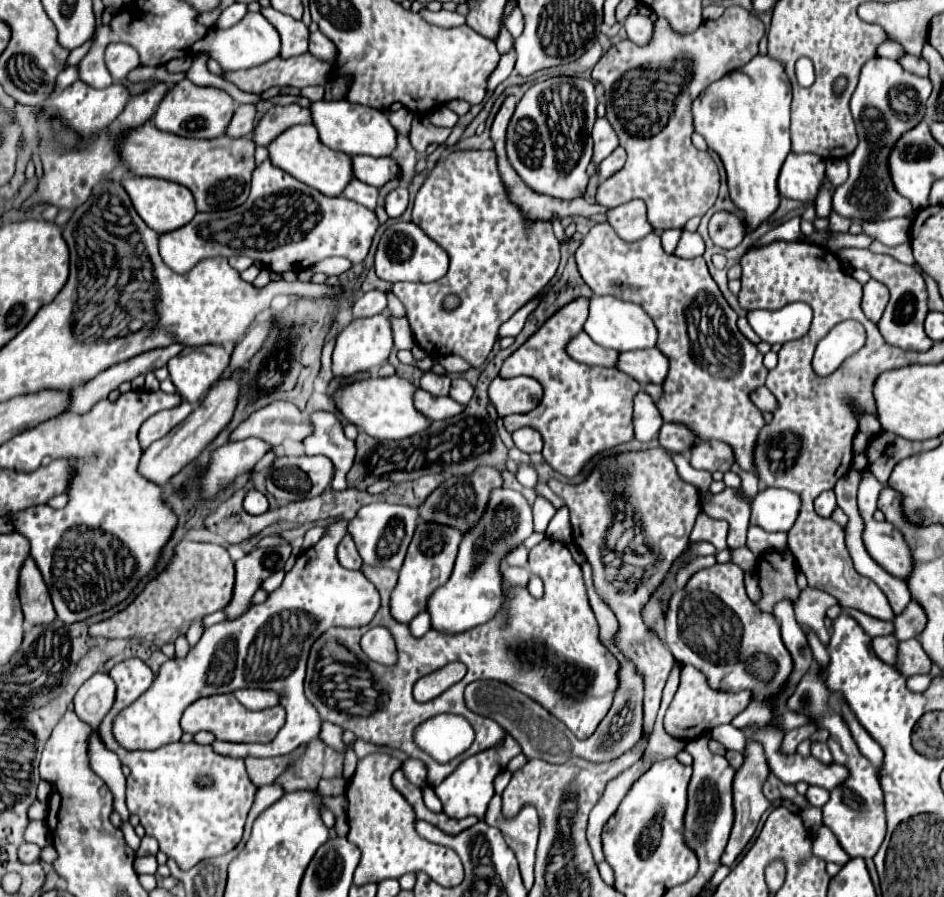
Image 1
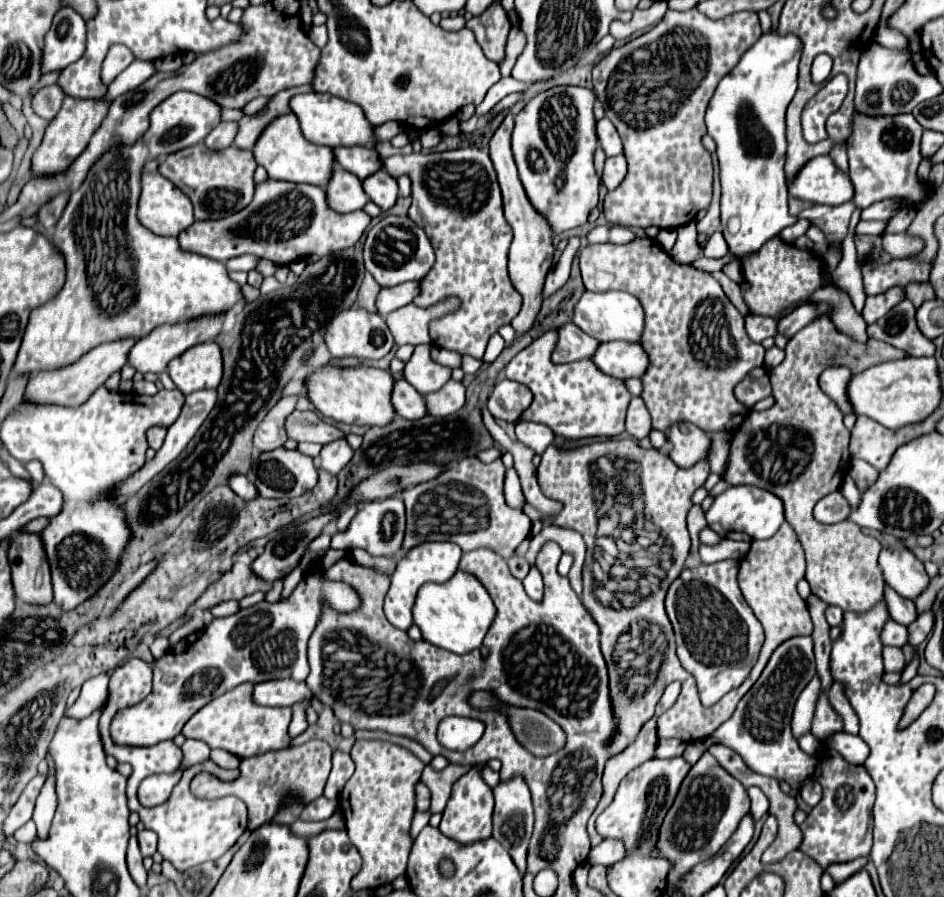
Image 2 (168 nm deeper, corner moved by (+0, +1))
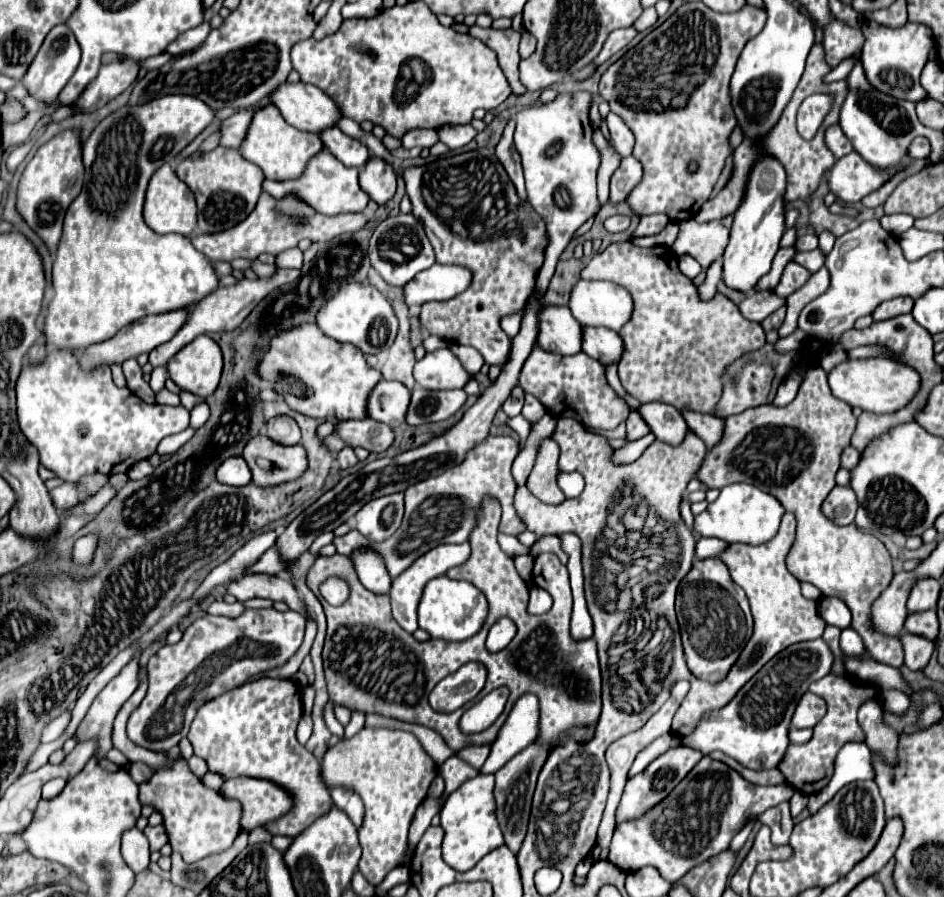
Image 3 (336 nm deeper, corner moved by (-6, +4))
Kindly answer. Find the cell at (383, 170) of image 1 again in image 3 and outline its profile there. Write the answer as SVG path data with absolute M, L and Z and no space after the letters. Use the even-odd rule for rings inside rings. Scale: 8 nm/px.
M329 129L327 133L321 133L321 139L325 149L329 149L347 167L363 169L371 159L369 149L361 141L345 135L341 129Z

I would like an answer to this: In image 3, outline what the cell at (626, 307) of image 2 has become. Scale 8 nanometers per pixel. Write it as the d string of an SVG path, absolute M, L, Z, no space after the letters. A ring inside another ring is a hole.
M579 281L571 291L569 309L585 327L619 331L633 315L631 293L609 281Z

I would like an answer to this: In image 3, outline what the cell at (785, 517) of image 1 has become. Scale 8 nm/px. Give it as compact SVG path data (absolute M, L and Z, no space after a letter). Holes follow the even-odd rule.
M733 483L723 487L717 501L709 503L701 515L695 515L695 531L699 531L703 537L717 537L727 543L761 545L775 537L783 515L785 509L773 495L757 489L755 485Z

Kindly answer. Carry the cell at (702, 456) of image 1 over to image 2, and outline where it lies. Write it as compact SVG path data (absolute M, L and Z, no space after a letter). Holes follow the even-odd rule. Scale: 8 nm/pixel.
M673 424L667 430L667 442L669 458L681 468L691 468L695 462L707 458L711 444L709 436L693 424Z

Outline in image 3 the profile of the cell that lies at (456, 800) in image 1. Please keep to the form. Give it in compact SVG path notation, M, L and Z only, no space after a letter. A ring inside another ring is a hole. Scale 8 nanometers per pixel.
M477 775L475 779L467 779L459 789L455 789L443 809L441 809L441 827L445 831L443 839L443 859L457 871L469 871L477 865L477 861L487 855L491 849L503 845L503 835L495 817L495 797L493 797L495 777L493 775Z

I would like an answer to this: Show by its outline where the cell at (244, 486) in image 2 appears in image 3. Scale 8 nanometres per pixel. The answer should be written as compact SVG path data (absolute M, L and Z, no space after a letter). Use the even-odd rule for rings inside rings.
M229 457L219 467L217 481L223 485L231 485L231 487L249 485L251 483L251 471L249 471L247 463L243 461L243 457Z

